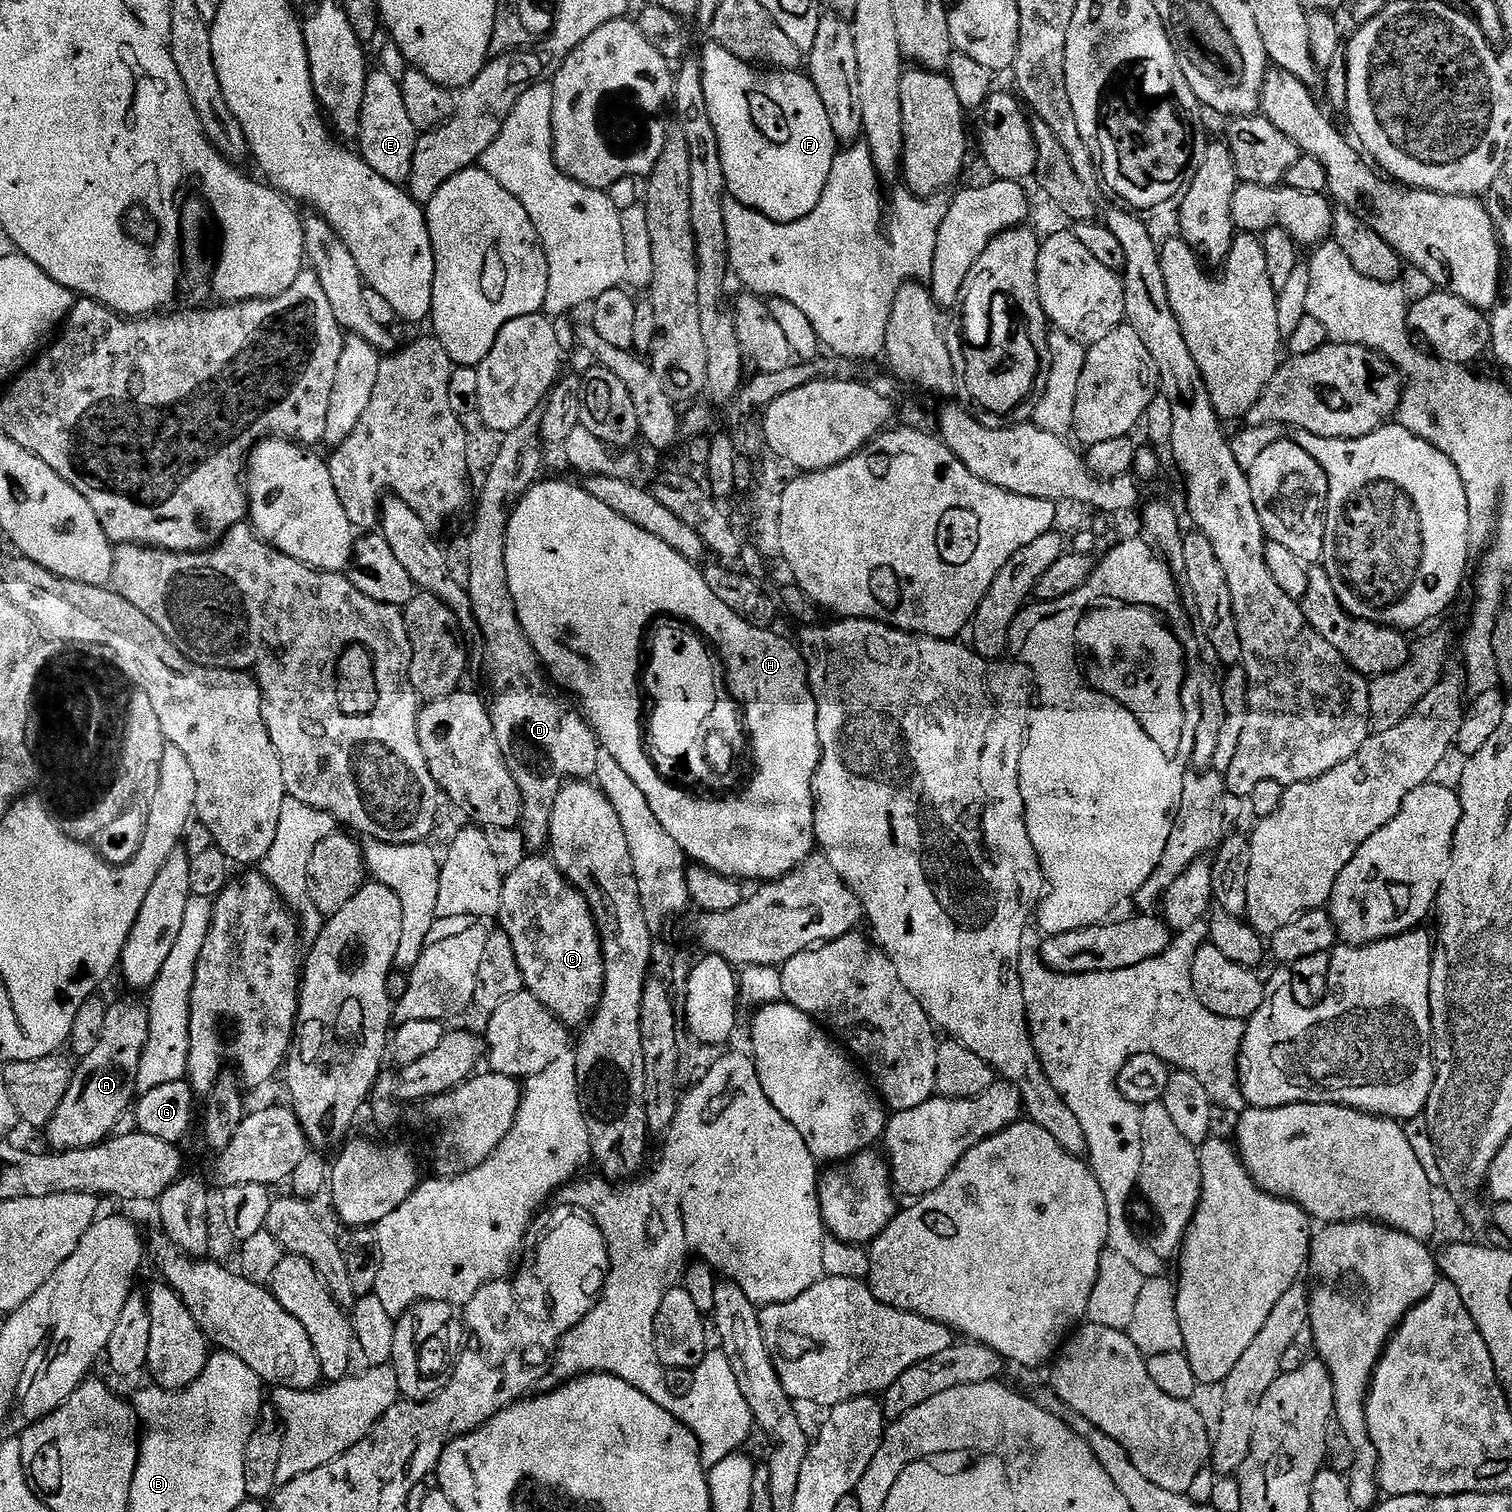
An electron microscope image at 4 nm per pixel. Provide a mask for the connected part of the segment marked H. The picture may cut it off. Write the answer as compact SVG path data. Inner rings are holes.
M544 478L533 484L530 491L516 505L506 530L506 578L510 582L510 594L514 598L520 625L524 627L528 641L540 655L540 662L549 677L565 693L571 694L578 701L584 718L596 733L603 751L614 754L614 762L618 762L618 766L622 766L622 770L626 770L631 780L642 789L642 794L646 794L646 802L650 802L650 810L654 810L658 822L666 826L666 834L670 834L670 838L678 842L678 846L689 861L704 865L722 876L732 877L739 882L776 880L779 876L784 876L790 870L797 868L806 857L813 855L817 847L814 785L816 771L820 765L820 739L816 699L812 687L808 685L808 666L800 655L799 647L793 641L791 644L790 641L783 640L778 633L772 632L773 630L757 628L751 620L734 614L734 610L730 610L730 606L720 601L710 591L710 586L706 586L703 571L692 572L692 568L693 565L686 562L684 557L676 555L670 546L666 546L666 542L662 542L662 538L654 538L654 534L646 534L646 530L634 526L634 522L626 522L622 514L614 514L610 506L598 502L598 498L590 495L587 487L580 485L579 488L578 485L567 484L564 480ZM694 602L696 602L696 640L688 632L670 630L680 626L666 626L666 630L658 634L654 646L654 628L662 628L662 624L658 622L654 624L656 620L654 616L680 616ZM702 648L706 648L708 656L712 656L712 668ZM728 699L732 699L744 711L744 724L748 727L748 740L752 743L753 772L748 785L741 792L732 792L729 796L724 796L725 777L717 772L706 770L706 757L702 746L708 741L709 736L727 744L733 743L732 735L736 732L736 724L732 721L731 710L724 708L724 700Z

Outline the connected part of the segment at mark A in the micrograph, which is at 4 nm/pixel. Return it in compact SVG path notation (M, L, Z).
M120 1000L109 1007L106 1026L102 1026L102 1038L98 1038L94 1054L83 1057L77 1063L80 1065L75 1065L66 1098L54 1110L54 1118L50 1118L46 1129L49 1149L93 1148L115 1133L118 1118L133 1107L138 1066L149 1034L148 1009L141 1001L139 1004L136 1000Z

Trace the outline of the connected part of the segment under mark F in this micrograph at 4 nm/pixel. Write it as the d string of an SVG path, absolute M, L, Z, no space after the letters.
M708 42L704 53L698 56L702 66L702 90L706 90L706 110L710 114L710 122L714 122L714 134L718 134L718 150L722 154L722 174L726 178L726 192L731 199L742 202L747 208L761 212L766 218L778 224L789 224L795 220L806 218L818 206L822 198L822 190L826 190L826 182L830 178L830 170L834 166L834 158L838 151L838 141L834 134L834 126L830 126L830 114L826 114L826 106L822 106L822 98L818 98L818 90L814 90L814 82L800 70L765 70L740 60L730 50L720 44Z

